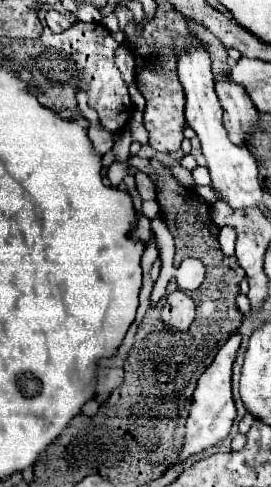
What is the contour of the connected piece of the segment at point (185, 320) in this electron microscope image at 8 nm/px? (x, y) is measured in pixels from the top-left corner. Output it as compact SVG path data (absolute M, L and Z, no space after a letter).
M172 291L164 301L162 319L168 327L186 331L194 321L194 311L196 311L196 305L184 291Z

